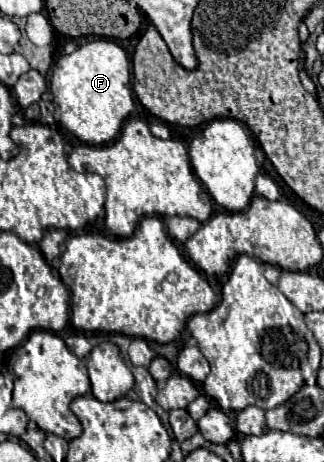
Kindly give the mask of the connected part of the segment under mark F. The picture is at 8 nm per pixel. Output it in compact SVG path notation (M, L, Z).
M95 38L80 45L74 53L59 57L52 67L49 88L56 103L54 117L57 123L88 145L104 145L114 141L120 135L124 119L134 109L130 59L112 39Z

